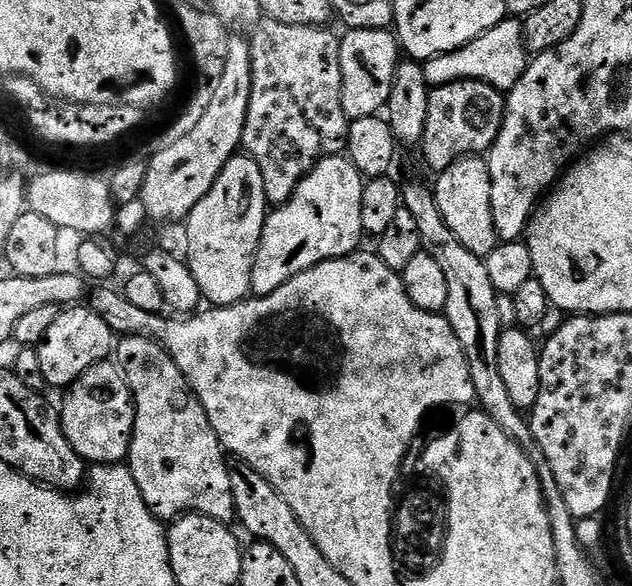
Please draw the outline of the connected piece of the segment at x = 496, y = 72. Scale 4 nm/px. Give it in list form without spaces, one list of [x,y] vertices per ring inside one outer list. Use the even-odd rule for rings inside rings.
[[[507,16],[500,24],[484,32],[476,40],[464,44],[458,50],[425,59],[422,71],[430,87],[443,86],[471,78],[477,82],[487,82],[496,89],[508,92],[518,83],[528,65],[528,51],[524,44],[522,22],[517,17]]]

